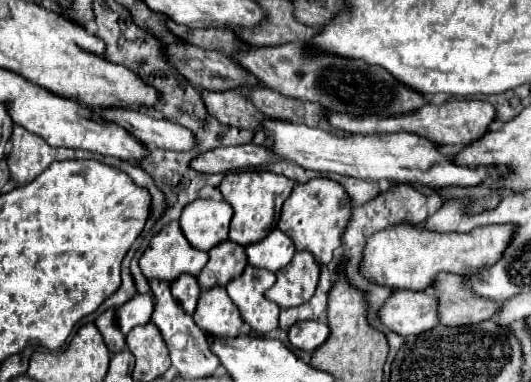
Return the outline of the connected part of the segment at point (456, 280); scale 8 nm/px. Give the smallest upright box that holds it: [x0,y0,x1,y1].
[433,273,501,327]

